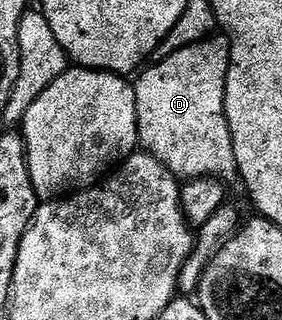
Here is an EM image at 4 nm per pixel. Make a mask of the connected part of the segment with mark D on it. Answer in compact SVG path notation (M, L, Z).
M209 37L200 43L190 45L186 49L178 49L166 61L152 63L139 72L135 80L136 112L138 113L139 146L147 154L152 155L177 180L210 177L231 185L237 182L236 158L234 157L234 141L230 133L230 125L224 108L224 77L228 74L228 62L232 45L227 38Z

